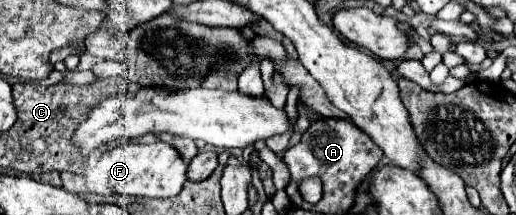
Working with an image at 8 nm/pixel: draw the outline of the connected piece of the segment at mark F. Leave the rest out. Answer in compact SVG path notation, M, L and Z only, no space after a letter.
M127 141L119 147L108 151L108 144L101 147L101 159L85 173L87 179L87 191L99 193L99 195L139 195L139 197L175 197L183 189L183 183L187 181L187 169L189 163L173 149L171 145L165 145L163 141L155 143L133 143Z

